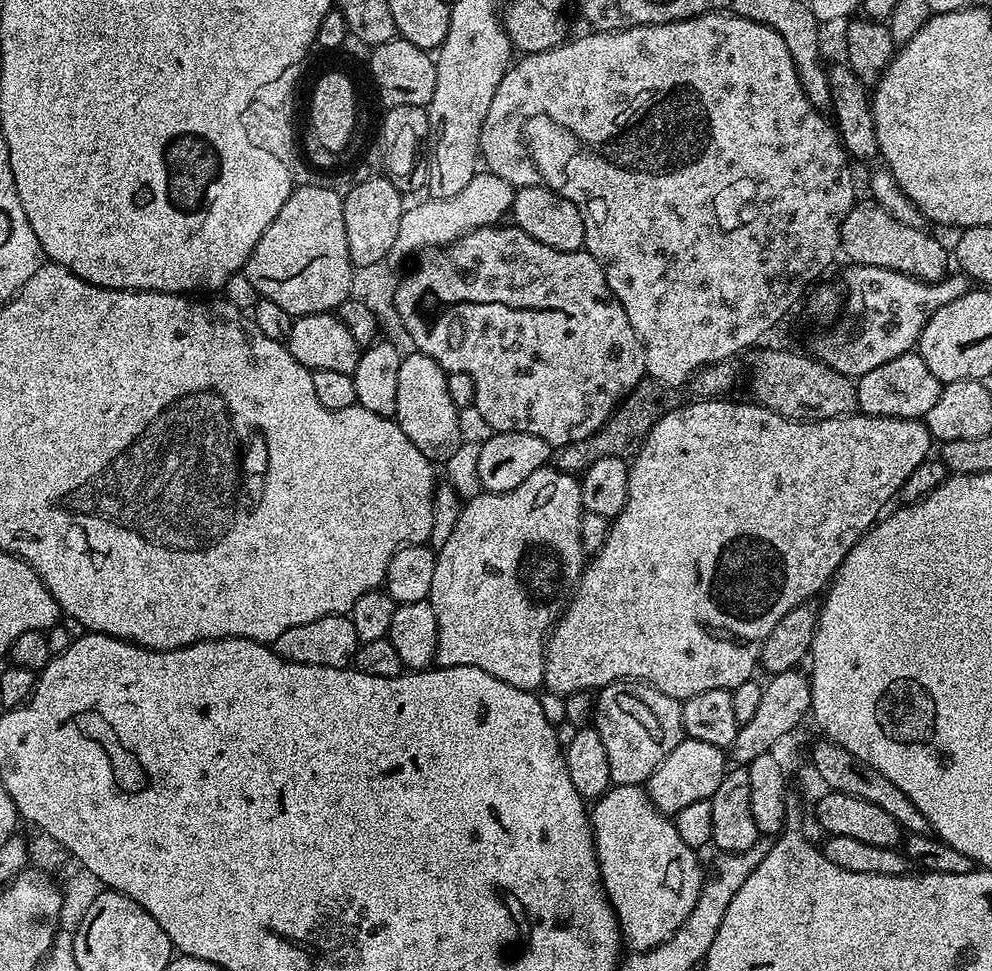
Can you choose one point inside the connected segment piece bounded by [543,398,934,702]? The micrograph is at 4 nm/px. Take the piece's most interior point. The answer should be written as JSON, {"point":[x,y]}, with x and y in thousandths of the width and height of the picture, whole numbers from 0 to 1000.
{"point":[741,530]}

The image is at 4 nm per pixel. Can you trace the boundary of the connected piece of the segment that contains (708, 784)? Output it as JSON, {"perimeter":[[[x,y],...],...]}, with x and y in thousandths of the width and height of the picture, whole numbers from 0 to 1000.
{"perimeter":[[[693,760],[685,762],[683,768],[679,768],[679,772],[671,777],[671,781],[667,781],[663,793],[659,793],[659,797],[655,797],[651,805],[651,815],[657,828],[664,836],[680,838],[700,826],[717,824],[732,794],[730,779],[732,783],[731,771],[716,768],[716,764],[704,764]]]}

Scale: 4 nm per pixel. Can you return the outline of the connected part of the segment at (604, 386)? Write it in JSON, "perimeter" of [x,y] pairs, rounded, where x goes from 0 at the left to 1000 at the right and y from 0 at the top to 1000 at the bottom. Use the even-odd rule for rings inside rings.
{"perimeter":[[[495,233],[478,236],[468,243],[447,254],[430,256],[420,270],[419,277],[411,285],[404,287],[399,294],[398,321],[403,325],[404,334],[416,349],[418,361],[429,365],[442,373],[442,377],[449,383],[469,383],[478,389],[480,399],[481,424],[490,436],[496,440],[497,446],[515,445],[523,447],[529,445],[532,449],[541,449],[555,459],[583,455],[583,451],[591,451],[602,445],[610,435],[617,429],[626,412],[632,408],[643,393],[651,387],[651,365],[649,354],[639,344],[639,336],[635,336],[635,327],[631,327],[631,319],[627,319],[627,311],[615,299],[611,290],[611,282],[607,274],[592,257],[584,260],[564,260],[554,253],[546,253],[542,245],[534,245],[524,235],[513,233]]]}

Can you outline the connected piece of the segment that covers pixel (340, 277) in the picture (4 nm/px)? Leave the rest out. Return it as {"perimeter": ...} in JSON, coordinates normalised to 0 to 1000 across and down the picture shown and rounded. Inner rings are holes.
{"perimeter":[[[303,189],[295,193],[288,204],[280,225],[268,233],[264,245],[256,253],[250,271],[244,279],[256,290],[259,306],[277,311],[293,325],[311,325],[322,321],[342,318],[345,311],[354,306],[354,286],[357,273],[349,249],[349,225],[347,223],[347,203],[338,194],[320,189]]]}

